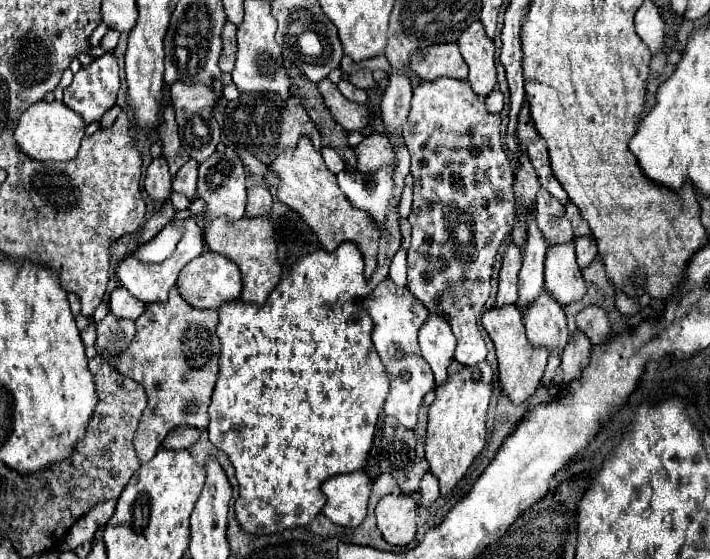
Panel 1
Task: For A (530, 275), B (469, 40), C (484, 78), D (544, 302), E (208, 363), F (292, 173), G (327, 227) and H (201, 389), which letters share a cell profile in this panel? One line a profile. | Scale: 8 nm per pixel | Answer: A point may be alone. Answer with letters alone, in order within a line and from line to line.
A
B C
D
E H
F G

